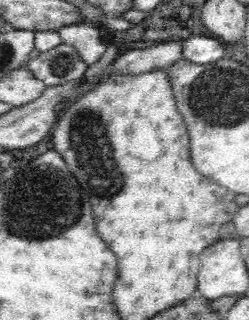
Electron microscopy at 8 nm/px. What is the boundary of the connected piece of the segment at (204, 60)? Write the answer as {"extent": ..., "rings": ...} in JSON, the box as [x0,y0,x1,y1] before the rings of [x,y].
{"extent":[183,36,226,64],"rings":[[[191,36],[183,41],[183,58],[194,64],[210,64],[226,56],[226,44],[215,36]]]}

